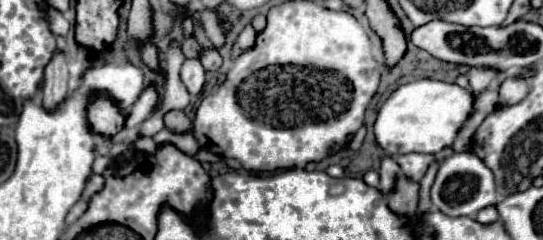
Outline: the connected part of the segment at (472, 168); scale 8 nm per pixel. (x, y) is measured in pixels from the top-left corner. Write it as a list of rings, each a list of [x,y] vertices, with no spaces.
[[[467,151],[467,153],[453,153],[439,165],[437,179],[431,187],[431,201],[441,213],[459,217],[459,215],[475,215],[483,207],[495,205],[499,199],[495,193],[495,181],[491,169],[487,169],[487,165],[483,165],[483,161],[475,153]]]

